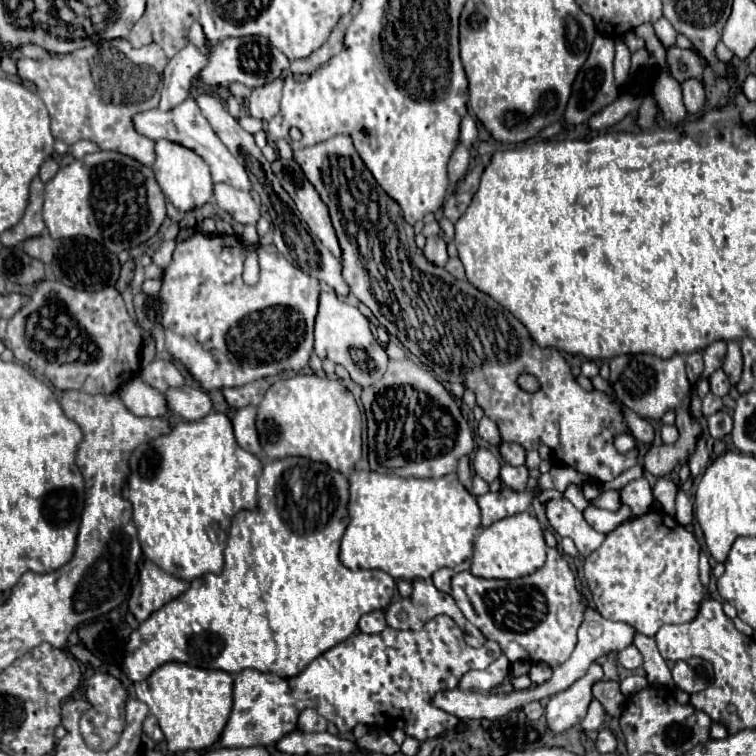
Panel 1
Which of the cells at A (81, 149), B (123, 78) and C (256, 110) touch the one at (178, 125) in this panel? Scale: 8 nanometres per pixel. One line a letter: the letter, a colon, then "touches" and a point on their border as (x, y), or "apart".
A: apart
B: touches (137, 130)
C: apart

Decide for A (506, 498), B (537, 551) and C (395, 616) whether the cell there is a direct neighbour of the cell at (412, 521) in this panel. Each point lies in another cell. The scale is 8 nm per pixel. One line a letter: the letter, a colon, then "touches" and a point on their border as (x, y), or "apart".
A: touches (480, 513)
B: touches (472, 543)
C: touches (422, 579)

